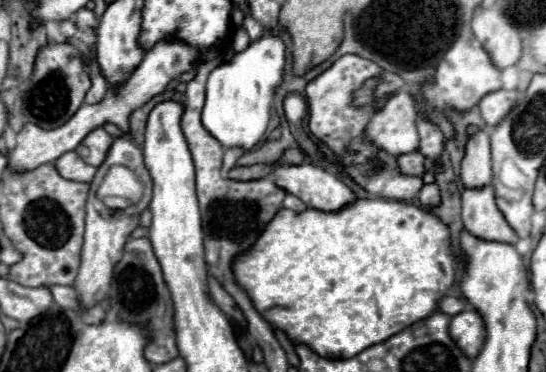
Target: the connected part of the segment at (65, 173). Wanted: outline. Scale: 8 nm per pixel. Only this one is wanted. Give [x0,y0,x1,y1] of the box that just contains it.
[53,151,97,183]

